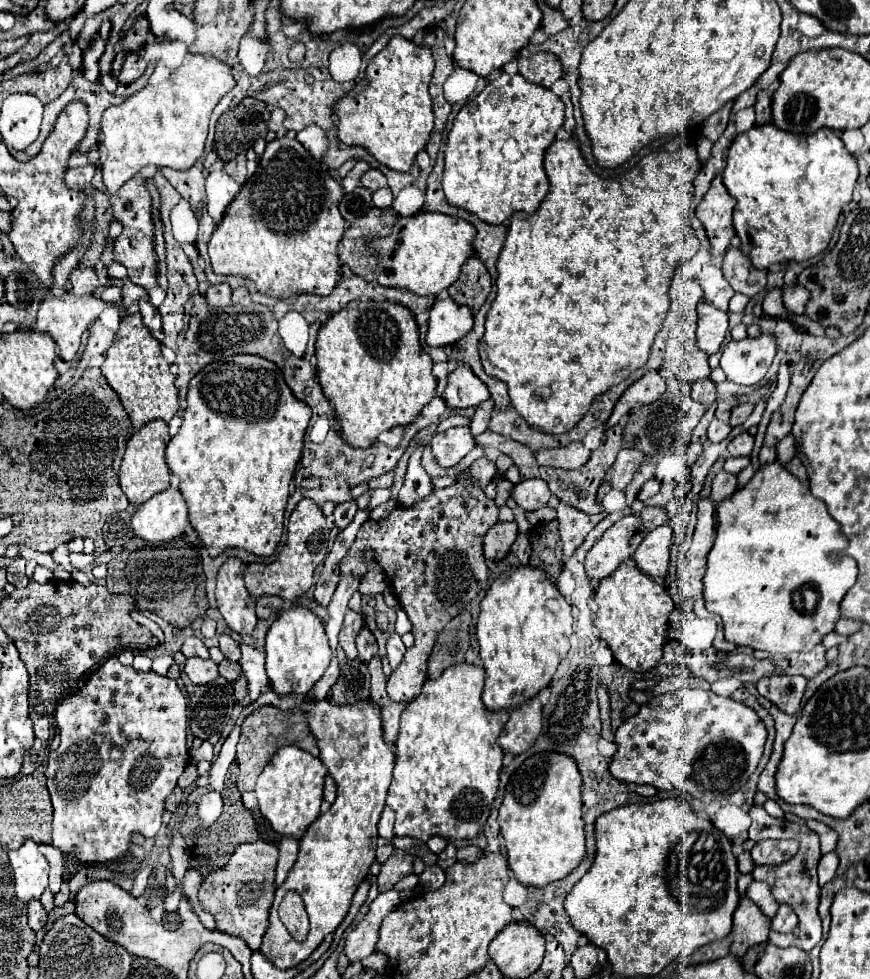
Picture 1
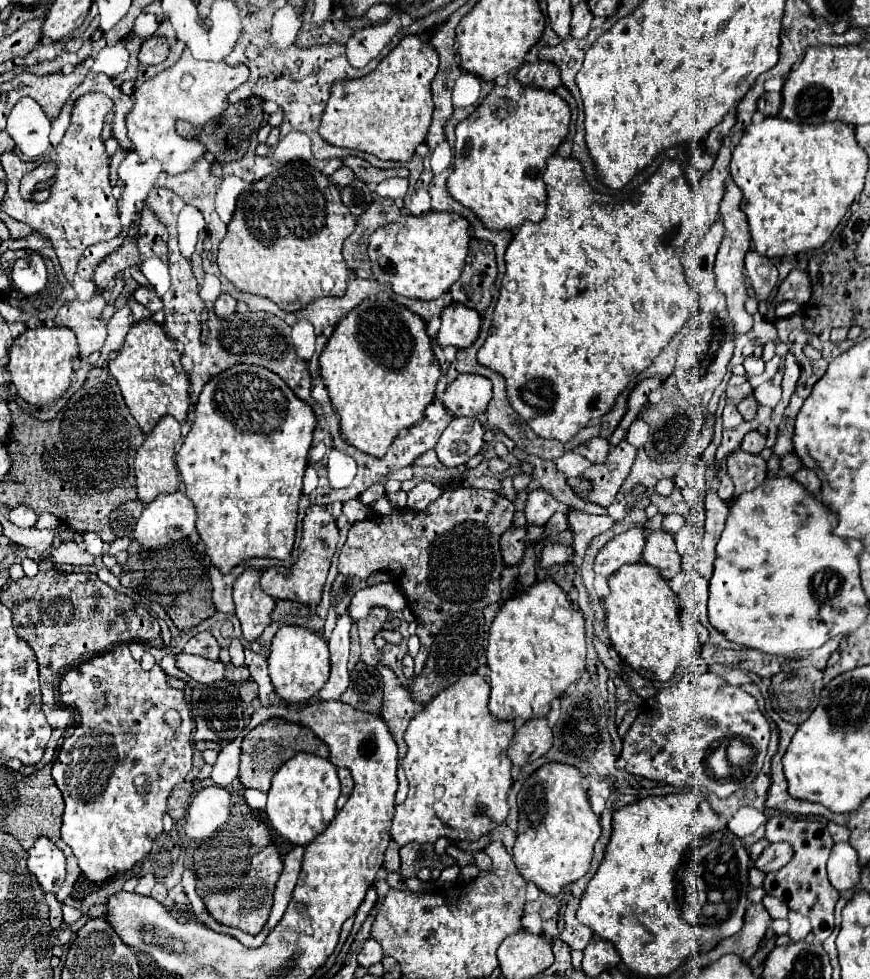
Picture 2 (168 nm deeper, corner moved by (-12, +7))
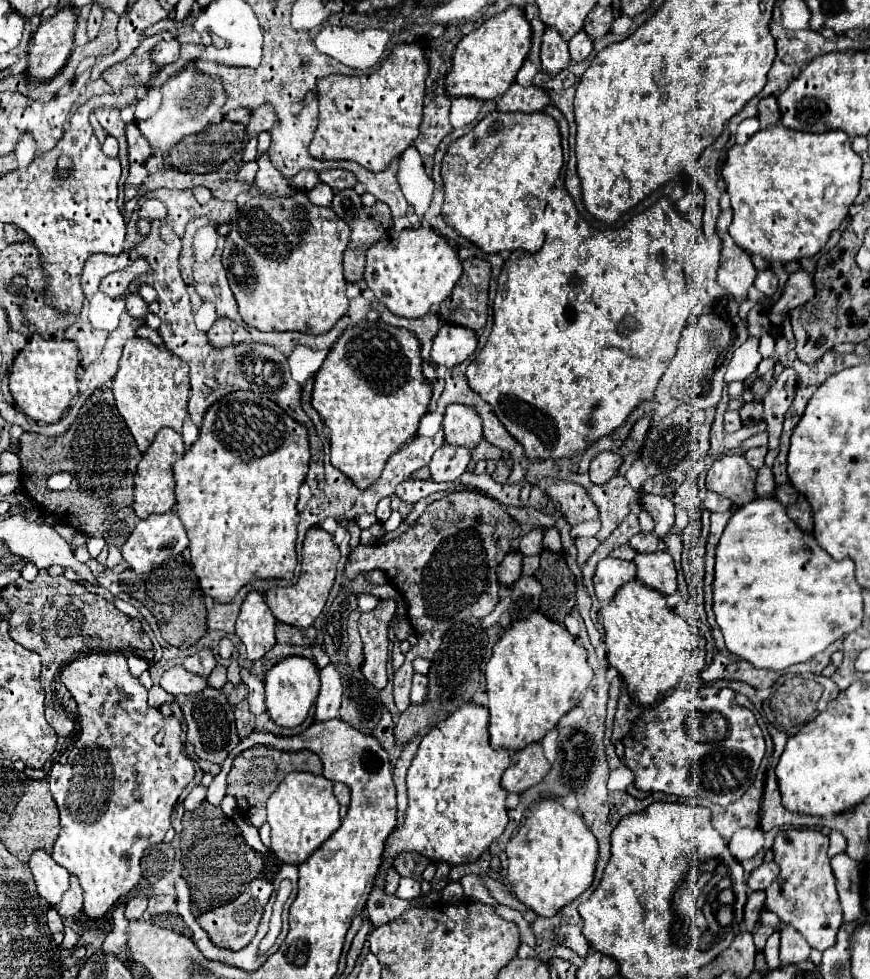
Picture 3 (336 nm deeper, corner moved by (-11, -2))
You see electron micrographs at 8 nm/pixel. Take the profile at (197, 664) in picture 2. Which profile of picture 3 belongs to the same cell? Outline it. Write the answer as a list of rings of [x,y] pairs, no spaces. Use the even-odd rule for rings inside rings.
[[[181,666],[169,668],[161,676],[161,688],[169,694],[197,694],[203,686],[207,686],[205,678],[195,678],[195,674],[187,674]]]

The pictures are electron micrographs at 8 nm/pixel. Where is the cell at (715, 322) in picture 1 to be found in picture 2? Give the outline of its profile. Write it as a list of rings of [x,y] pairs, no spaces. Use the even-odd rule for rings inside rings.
[[[728,183],[724,189],[724,197],[720,201],[720,217],[724,223],[724,239],[720,243],[716,263],[714,263],[714,275],[716,275],[716,289],[724,293],[728,315],[732,321],[732,337],[740,337],[752,329],[752,315],[744,309],[746,301],[746,283],[744,283],[744,255],[750,249],[750,231],[748,231],[748,219],[742,209],[742,191],[736,187],[736,183]]]

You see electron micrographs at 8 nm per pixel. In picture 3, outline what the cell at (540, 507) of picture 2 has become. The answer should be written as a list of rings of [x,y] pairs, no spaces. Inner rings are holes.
[[[535,528],[535,530],[531,530],[529,534],[525,534],[525,536],[521,538],[519,552],[521,552],[523,556],[535,556],[535,554],[539,554],[541,550],[543,550],[543,530]]]

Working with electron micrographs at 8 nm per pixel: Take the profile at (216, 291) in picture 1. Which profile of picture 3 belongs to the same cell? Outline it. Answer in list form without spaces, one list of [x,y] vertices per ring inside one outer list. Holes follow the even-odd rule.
[[[219,318],[213,328],[207,332],[209,344],[213,348],[225,348],[231,344],[233,340],[233,332],[235,332],[235,324],[229,318]]]

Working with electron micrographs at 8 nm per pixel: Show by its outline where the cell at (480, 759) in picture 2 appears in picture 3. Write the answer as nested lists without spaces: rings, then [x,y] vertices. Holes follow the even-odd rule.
[[[473,702],[463,704],[447,720],[433,726],[421,740],[419,750],[407,770],[407,796],[409,808],[405,822],[397,832],[389,836],[389,856],[391,852],[419,852],[431,862],[447,862],[449,866],[469,864],[479,860],[479,856],[497,840],[507,826],[507,792],[499,786],[503,772],[509,766],[509,752],[495,750],[489,744],[489,710]]]

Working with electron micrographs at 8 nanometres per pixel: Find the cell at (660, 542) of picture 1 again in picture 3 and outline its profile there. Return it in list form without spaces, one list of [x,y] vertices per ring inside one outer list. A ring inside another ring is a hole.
[[[669,552],[637,554],[633,558],[637,566],[637,580],[645,586],[669,596],[677,592],[677,574],[673,568],[673,558]]]

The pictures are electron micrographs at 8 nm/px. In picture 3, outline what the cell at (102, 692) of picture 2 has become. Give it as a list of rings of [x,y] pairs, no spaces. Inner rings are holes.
[[[123,654],[81,656],[67,664],[59,678],[79,708],[81,736],[69,752],[67,764],[55,762],[47,776],[61,814],[61,830],[51,856],[57,864],[67,868],[69,874],[77,876],[83,888],[83,912],[91,918],[103,918],[109,908],[139,882],[139,862],[145,848],[163,842],[165,832],[171,826],[169,818],[177,798],[185,786],[193,782],[193,762],[183,752],[179,720],[175,716],[165,720],[159,710],[147,706],[147,690],[131,676]],[[159,730],[165,730],[163,744],[153,742],[153,736]]]

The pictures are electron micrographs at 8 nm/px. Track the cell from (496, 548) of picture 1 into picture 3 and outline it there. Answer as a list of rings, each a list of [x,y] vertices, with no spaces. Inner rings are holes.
[[[509,552],[503,558],[503,562],[499,564],[499,570],[497,570],[497,578],[501,584],[511,586],[513,582],[517,582],[521,578],[521,560],[523,560],[523,556],[519,552]]]

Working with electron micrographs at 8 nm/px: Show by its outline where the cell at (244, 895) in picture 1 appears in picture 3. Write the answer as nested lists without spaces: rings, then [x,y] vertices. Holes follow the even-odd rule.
[[[259,876],[259,878],[251,880],[251,882],[245,886],[245,890],[243,890],[235,900],[219,906],[219,908],[213,908],[213,910],[209,910],[209,912],[205,912],[205,914],[199,914],[199,916],[195,916],[195,918],[197,918],[199,926],[209,934],[209,938],[211,938],[211,942],[213,942],[215,946],[227,948],[227,950],[241,950],[241,948],[245,948],[245,946],[253,940],[271,892],[273,892],[271,882]]]

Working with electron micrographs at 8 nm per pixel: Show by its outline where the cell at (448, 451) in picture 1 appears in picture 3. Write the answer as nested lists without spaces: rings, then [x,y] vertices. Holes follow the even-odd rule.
[[[443,444],[429,464],[433,482],[453,482],[457,480],[471,462],[471,450],[461,450],[461,446]]]

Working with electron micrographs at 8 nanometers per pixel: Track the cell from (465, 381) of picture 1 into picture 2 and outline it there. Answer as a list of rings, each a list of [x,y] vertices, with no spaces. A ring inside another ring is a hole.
[[[460,375],[442,395],[444,407],[456,417],[476,417],[484,413],[492,399],[492,381],[482,375]]]

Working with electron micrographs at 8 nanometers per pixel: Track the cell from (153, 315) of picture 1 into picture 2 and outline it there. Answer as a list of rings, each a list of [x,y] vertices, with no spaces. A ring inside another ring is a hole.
[[[138,287],[138,289],[134,291],[134,297],[136,297],[136,301],[142,303],[150,313],[158,313],[158,311],[162,311],[162,301],[160,301],[160,297],[156,295],[154,289]]]

